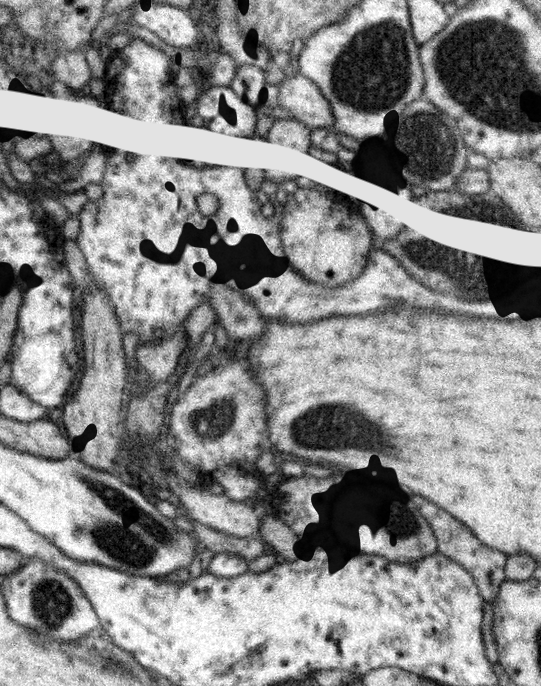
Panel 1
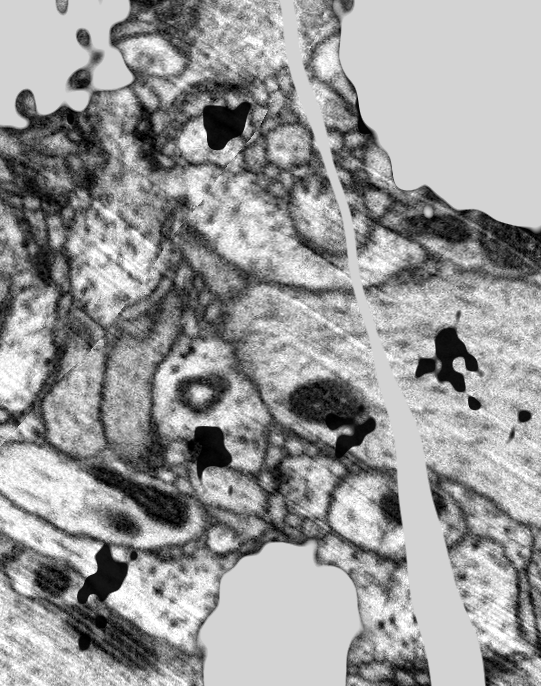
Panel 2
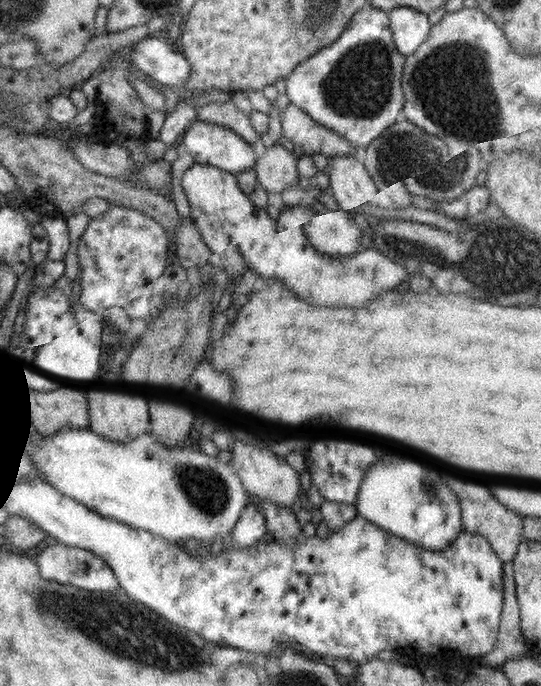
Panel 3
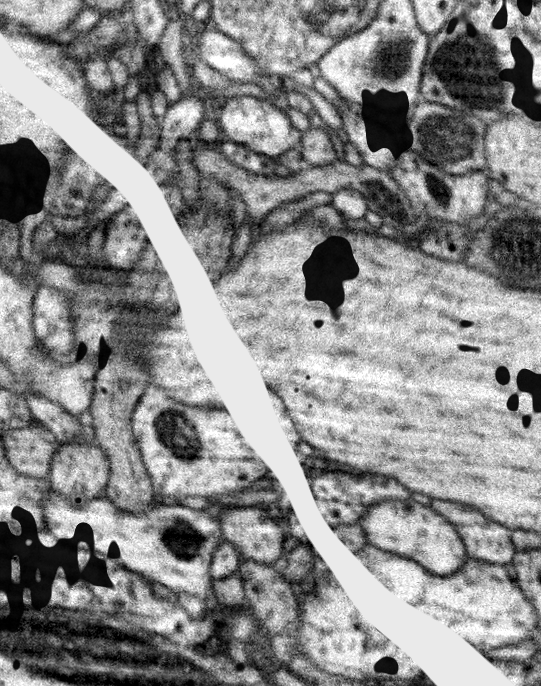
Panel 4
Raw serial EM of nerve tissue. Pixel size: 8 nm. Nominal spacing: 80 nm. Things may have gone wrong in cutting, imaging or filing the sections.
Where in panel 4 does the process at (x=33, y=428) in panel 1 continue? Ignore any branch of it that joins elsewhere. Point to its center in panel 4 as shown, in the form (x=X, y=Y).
(x=28, y=449)

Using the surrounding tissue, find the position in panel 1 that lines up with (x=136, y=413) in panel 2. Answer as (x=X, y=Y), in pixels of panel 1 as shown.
(x=150, y=444)

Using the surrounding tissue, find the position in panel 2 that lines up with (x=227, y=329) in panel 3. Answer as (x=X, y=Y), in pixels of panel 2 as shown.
(x=203, y=308)

